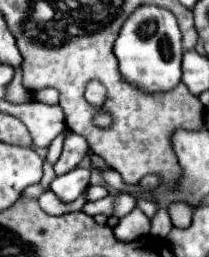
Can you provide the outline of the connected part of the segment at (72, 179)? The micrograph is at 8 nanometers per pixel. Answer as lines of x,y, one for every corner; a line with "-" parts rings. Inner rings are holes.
77,167
65,175
59,175
53,179
51,183
51,191
63,201
63,203
71,203
75,201
87,187
89,187
89,179
91,179
91,169
85,167

